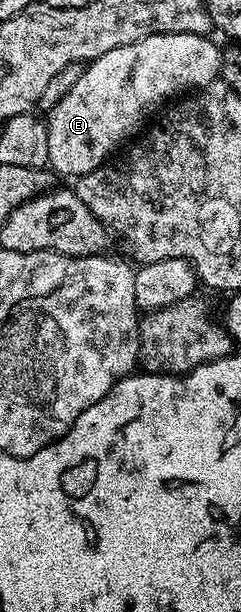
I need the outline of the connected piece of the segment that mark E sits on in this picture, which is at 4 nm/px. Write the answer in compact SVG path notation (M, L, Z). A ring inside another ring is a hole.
M166 33L110 49L110 53L102 53L102 57L91 60L85 66L82 77L78 77L74 89L70 89L70 93L66 93L66 97L62 97L62 101L58 101L56 108L47 116L51 170L60 177L79 177L104 166L117 154L116 147L123 148L129 142L128 135L135 136L157 114L156 107L163 108L169 100L181 93L217 82L221 58L222 47L208 35Z

